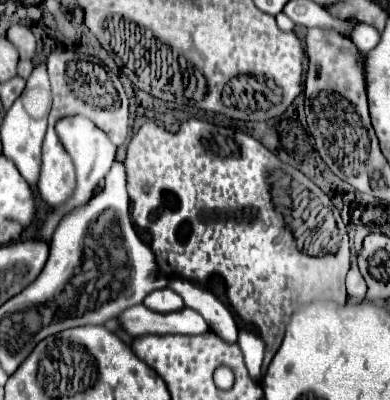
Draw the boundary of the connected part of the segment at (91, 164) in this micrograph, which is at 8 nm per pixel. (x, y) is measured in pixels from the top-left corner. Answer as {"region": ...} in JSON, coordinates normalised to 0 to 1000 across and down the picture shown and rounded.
{"region":[[[179,290],[179,295],[159,295],[144,310],[144,335],[159,355],[159,365],[169,370],[169,380],[179,385],[185,405],[190,405],[190,425],[195,425],[195,470],[179,490],[179,500],[169,500],[169,510],[133,520],[133,530],[118,540],[113,560],[100,573],[97,595],[128,605],[149,555],[159,550],[159,540],[169,540],[169,530],[185,530],[190,520],[205,520],[210,510],[221,510],[221,500],[231,500],[231,490],[241,490],[241,475],[251,465],[251,455],[277,435],[292,395],[297,395],[297,365],[277,350],[277,340],[241,315],[226,295],[215,290]]]}

